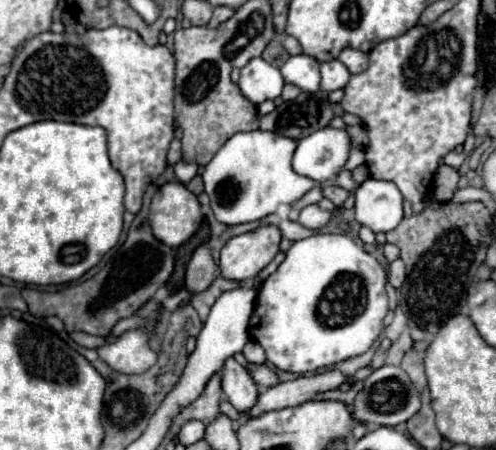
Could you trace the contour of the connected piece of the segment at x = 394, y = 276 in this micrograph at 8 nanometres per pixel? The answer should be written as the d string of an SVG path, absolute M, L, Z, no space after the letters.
M395 259L393 263L391 263L391 267L389 267L389 283L393 285L393 287L401 287L403 285L403 281L405 281L405 277L407 277L407 273L405 273L405 265L403 265L403 261L401 259Z

